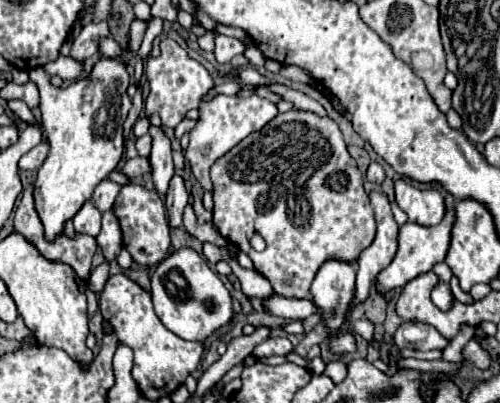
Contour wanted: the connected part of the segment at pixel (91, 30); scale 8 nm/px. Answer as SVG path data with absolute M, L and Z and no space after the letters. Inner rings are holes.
M105 22L83 26L83 30L79 32L79 36L71 44L69 58L79 60L83 64L85 60L89 60L91 56L97 54L97 40L103 38L103 36L107 36L107 24Z

